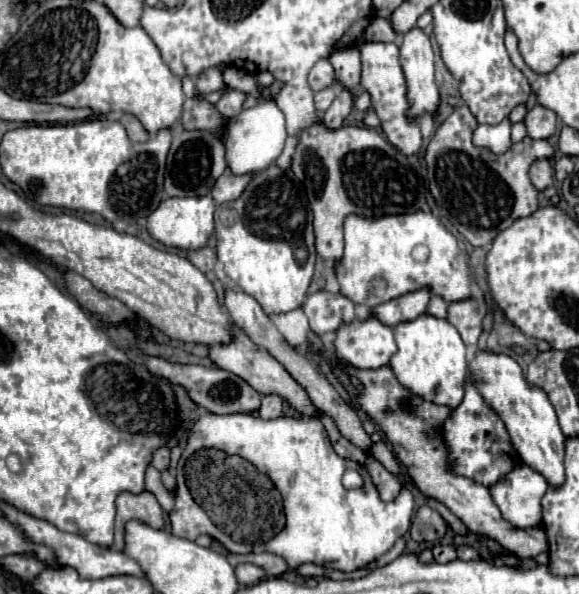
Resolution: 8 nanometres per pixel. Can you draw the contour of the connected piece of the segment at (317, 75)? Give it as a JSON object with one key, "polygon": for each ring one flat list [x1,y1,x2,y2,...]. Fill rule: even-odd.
{"polygon":[[320,59,308,73,308,85,312,91,320,91,320,89,326,89,326,87,332,87,336,81,336,75,334,75,334,67,328,59]]}

